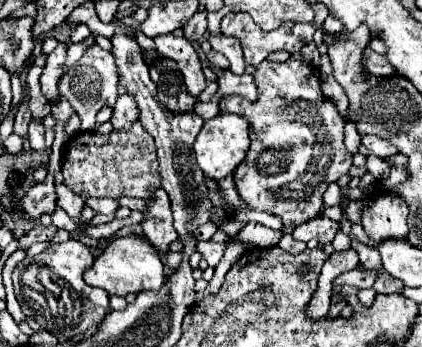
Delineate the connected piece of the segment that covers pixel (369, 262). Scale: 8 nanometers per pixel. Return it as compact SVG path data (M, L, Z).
M352 236L352 248L358 252L360 262L362 262L366 268L370 268L370 270L378 270L378 268L382 268L380 256L378 256L378 248L370 248L370 246L362 244L362 242L358 242L354 236Z

